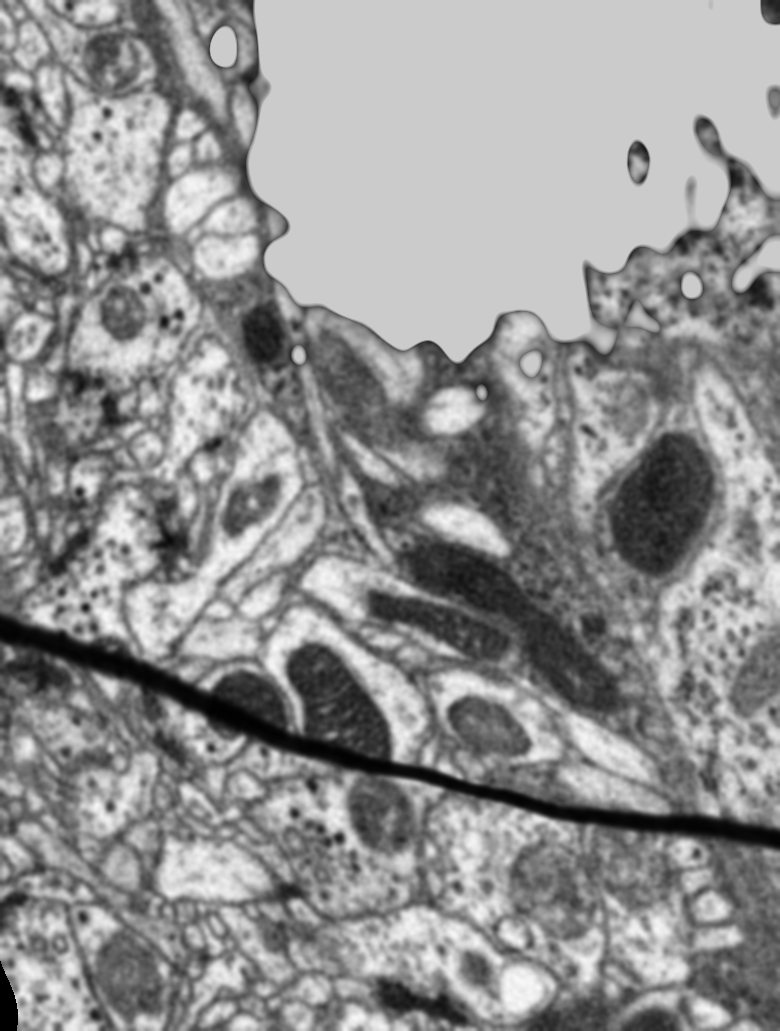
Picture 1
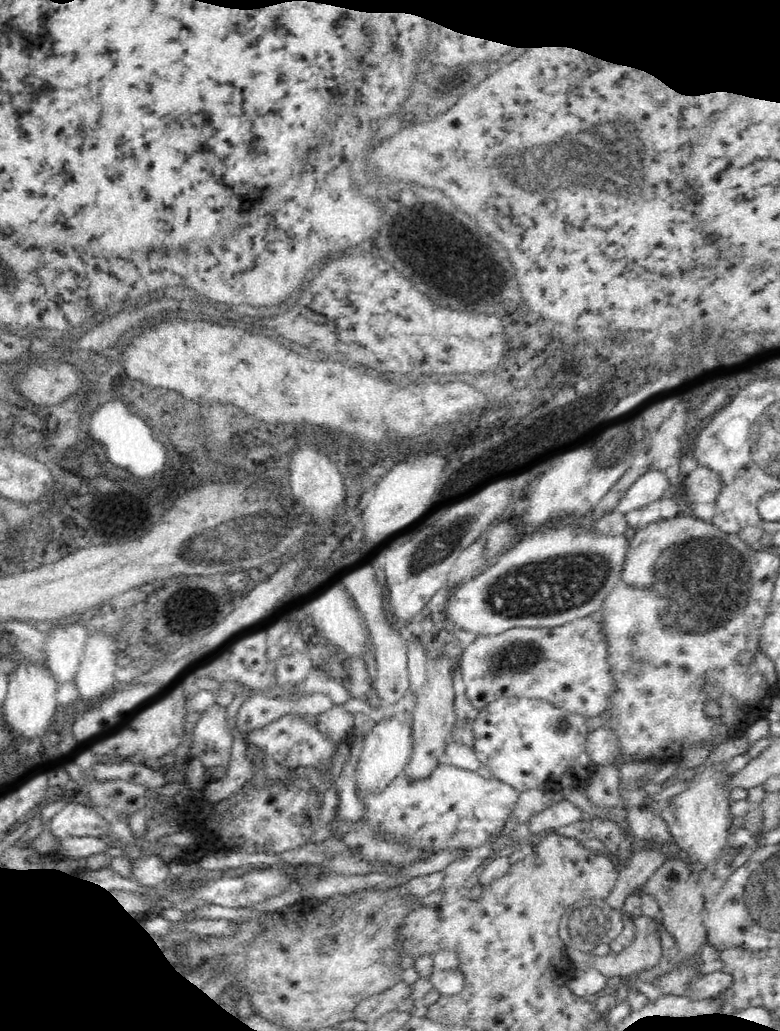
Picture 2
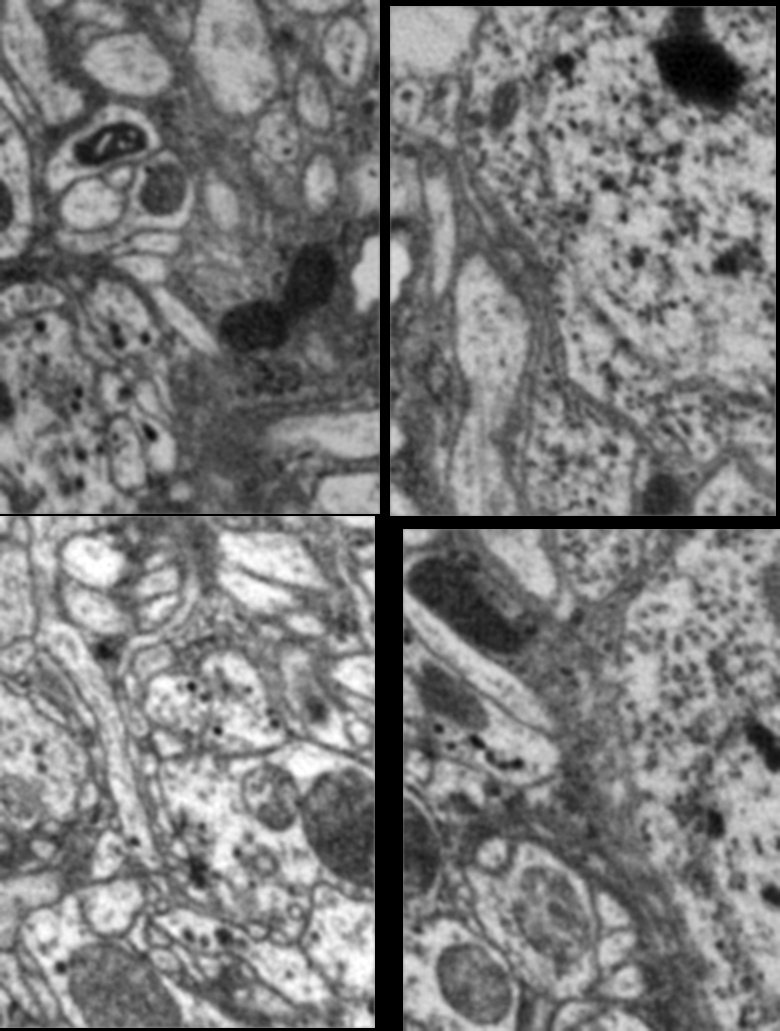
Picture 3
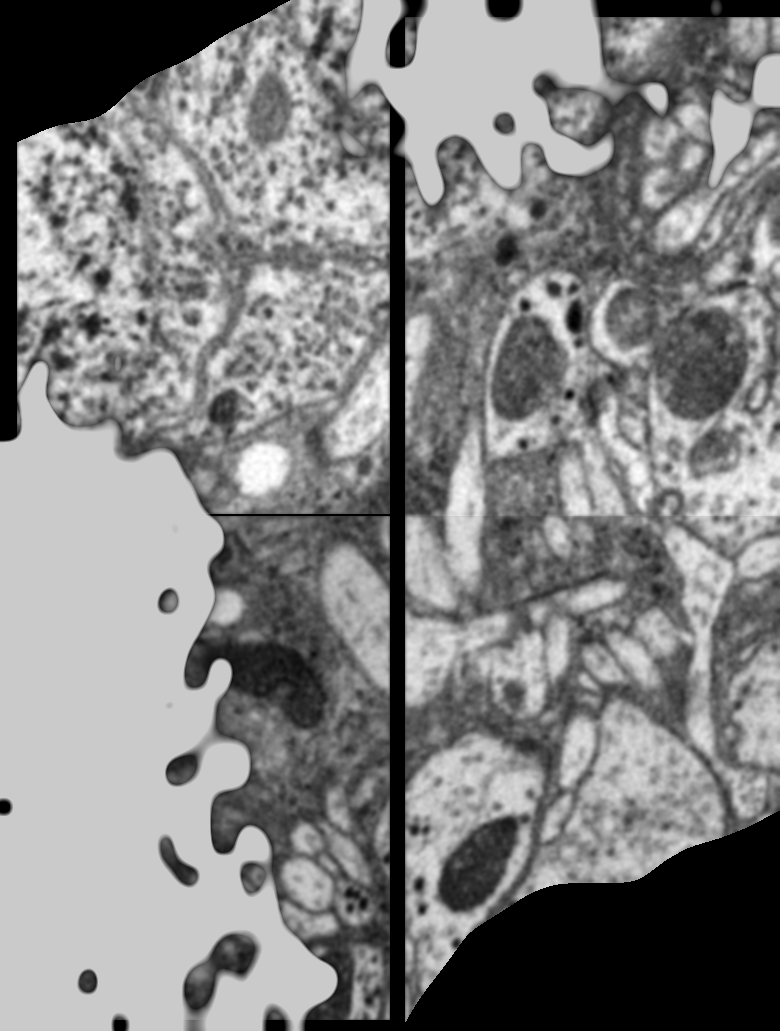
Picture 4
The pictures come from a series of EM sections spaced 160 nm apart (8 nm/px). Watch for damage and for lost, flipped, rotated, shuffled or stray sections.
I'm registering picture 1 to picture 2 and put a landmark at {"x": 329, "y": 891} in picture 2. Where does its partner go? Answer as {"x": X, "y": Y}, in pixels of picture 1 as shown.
{"x": 0, "y": 573}

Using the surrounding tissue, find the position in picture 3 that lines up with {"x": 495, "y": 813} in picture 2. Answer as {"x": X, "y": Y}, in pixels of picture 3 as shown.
{"x": 98, "y": 695}

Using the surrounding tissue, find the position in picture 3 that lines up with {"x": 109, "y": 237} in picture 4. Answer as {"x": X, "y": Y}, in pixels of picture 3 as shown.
{"x": 742, "y": 394}

